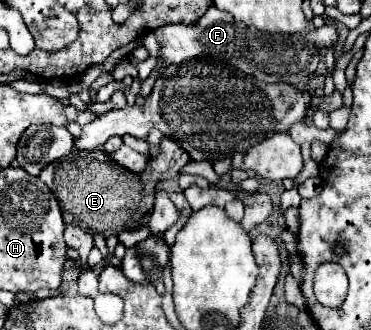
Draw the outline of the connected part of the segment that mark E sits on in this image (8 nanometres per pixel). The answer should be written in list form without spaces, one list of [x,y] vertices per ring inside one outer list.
[[[163,137],[159,149],[161,149],[159,155],[149,161],[145,173],[141,175],[121,169],[101,151],[79,153],[79,149],[73,149],[67,159],[47,165],[41,171],[39,179],[43,179],[43,183],[57,197],[65,223],[77,223],[87,233],[101,233],[105,237],[111,237],[119,235],[121,231],[129,231],[137,219],[141,219],[151,211],[143,207],[143,195],[147,185],[155,183],[159,175],[179,173],[181,167],[189,163],[187,151],[177,141]]]

